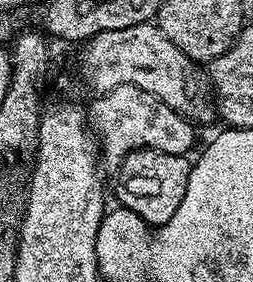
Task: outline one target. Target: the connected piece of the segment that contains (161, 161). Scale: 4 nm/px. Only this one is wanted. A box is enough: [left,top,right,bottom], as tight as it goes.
[116,147,192,228]

